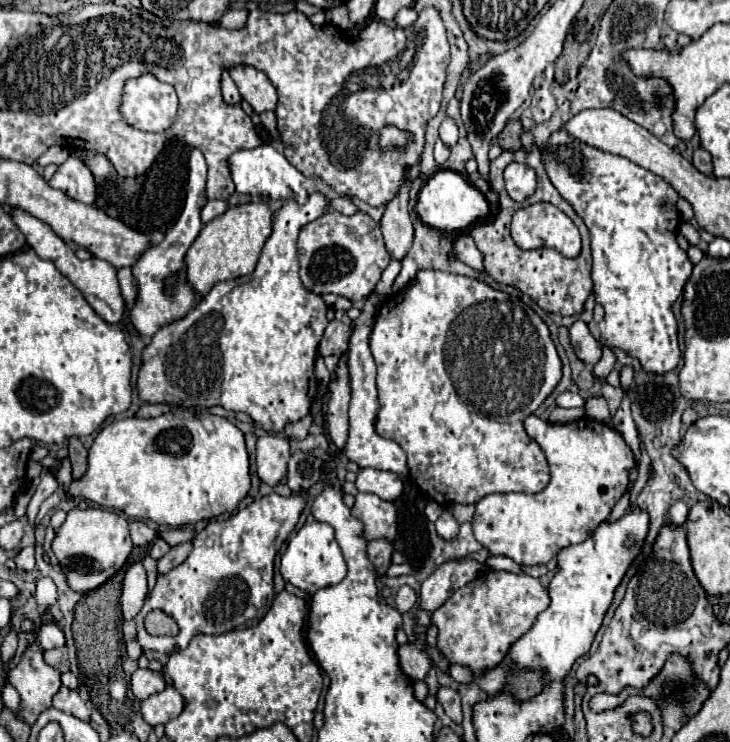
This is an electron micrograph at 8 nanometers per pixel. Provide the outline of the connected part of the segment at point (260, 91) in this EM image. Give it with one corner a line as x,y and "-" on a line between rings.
233,66
231,78
237,84
241,98
247,100
257,114
261,114
265,110
275,110
277,90
267,80
265,72
257,70
253,66

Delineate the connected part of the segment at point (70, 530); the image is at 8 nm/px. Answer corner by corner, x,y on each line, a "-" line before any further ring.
73,508
67,514
67,520
55,532
51,548
65,572
65,580
71,590
81,594
95,590
127,562
127,556
131,554
133,548
127,526
129,524
121,514
107,508
89,508
89,510

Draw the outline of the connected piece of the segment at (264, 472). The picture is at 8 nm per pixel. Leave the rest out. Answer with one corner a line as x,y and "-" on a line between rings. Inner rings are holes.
263,434
257,440
257,474
259,478
275,486
287,474
289,440
279,434

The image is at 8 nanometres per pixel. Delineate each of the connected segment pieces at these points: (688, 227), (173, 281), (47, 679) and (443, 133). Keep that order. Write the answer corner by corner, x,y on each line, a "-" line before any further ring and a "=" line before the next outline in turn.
681,222
681,226
679,226
679,232
689,240
689,244
701,244
701,238
699,238
699,232
697,232
697,228
693,226
693,224
689,224
689,222
=
193,150
189,156
189,180
187,180
187,202
185,208
175,222
175,226
165,234
163,242
157,246
151,246
145,250
145,254
137,260
133,266
133,276
139,286
139,296
137,304
129,312
129,320
135,326
135,330
149,338
153,336
159,328
183,318
195,304
195,294
187,282
185,274
185,254
189,246
195,242
199,236
203,222
201,222
201,208
207,204
205,196
205,180
207,180
207,162
201,150
=
33,644
9,672
9,682
21,694
19,716
29,724
51,706
51,698
61,688
61,674
43,660
43,650
=
447,116
447,118
441,122
441,126
439,126
439,136
441,136
441,140
443,140
449,148
455,146
455,144
457,144
457,138
459,138
457,122

